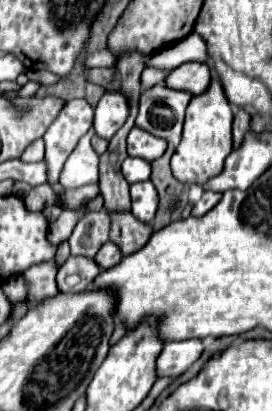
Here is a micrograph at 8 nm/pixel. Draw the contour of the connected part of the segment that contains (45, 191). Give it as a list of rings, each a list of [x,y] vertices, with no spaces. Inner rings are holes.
[[[42,184],[38,188],[32,188],[26,196],[26,206],[30,210],[44,210],[54,202],[54,190],[48,184]]]

